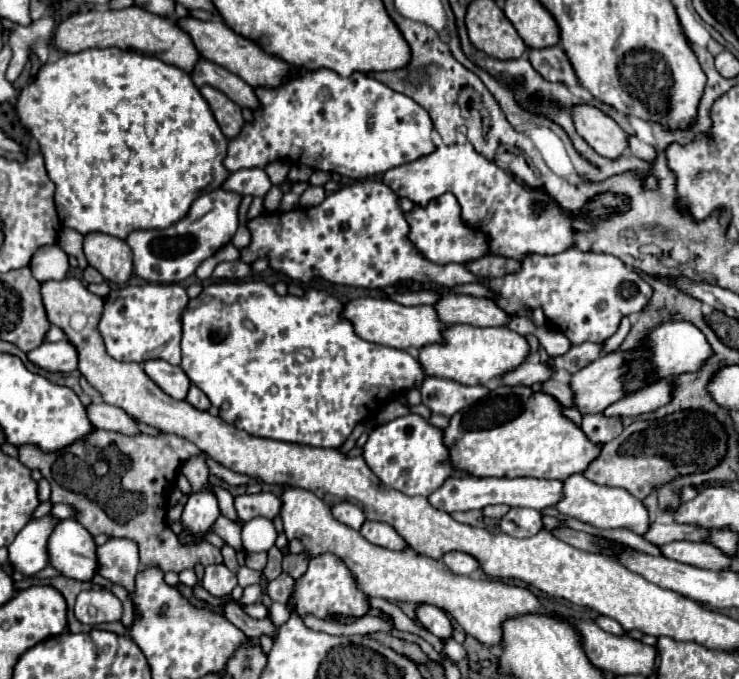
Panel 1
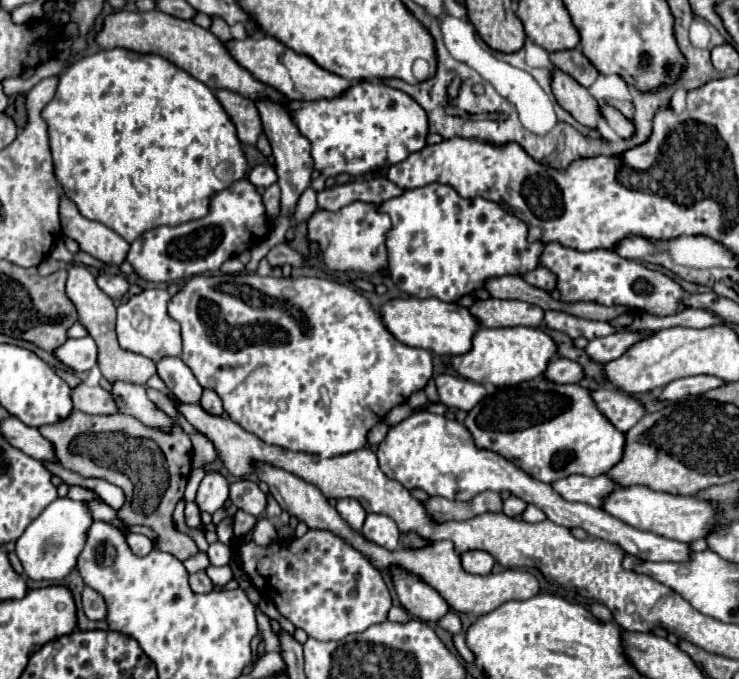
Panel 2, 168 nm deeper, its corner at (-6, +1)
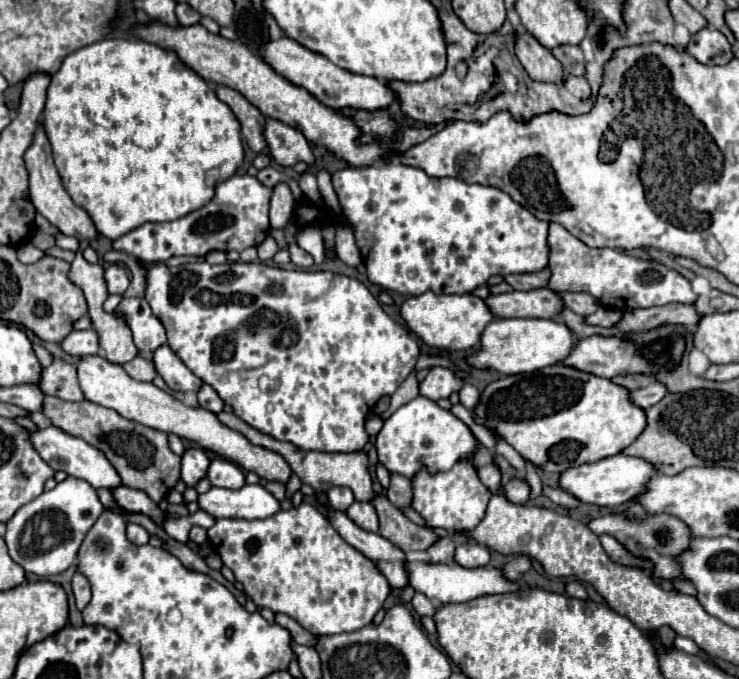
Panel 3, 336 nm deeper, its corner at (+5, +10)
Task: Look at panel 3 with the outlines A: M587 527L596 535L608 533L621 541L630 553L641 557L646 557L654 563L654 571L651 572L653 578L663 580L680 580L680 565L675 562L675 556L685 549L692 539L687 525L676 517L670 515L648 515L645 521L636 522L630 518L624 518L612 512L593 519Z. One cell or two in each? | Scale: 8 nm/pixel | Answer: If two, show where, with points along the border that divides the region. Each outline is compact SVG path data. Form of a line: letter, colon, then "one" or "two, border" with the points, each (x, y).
A: one

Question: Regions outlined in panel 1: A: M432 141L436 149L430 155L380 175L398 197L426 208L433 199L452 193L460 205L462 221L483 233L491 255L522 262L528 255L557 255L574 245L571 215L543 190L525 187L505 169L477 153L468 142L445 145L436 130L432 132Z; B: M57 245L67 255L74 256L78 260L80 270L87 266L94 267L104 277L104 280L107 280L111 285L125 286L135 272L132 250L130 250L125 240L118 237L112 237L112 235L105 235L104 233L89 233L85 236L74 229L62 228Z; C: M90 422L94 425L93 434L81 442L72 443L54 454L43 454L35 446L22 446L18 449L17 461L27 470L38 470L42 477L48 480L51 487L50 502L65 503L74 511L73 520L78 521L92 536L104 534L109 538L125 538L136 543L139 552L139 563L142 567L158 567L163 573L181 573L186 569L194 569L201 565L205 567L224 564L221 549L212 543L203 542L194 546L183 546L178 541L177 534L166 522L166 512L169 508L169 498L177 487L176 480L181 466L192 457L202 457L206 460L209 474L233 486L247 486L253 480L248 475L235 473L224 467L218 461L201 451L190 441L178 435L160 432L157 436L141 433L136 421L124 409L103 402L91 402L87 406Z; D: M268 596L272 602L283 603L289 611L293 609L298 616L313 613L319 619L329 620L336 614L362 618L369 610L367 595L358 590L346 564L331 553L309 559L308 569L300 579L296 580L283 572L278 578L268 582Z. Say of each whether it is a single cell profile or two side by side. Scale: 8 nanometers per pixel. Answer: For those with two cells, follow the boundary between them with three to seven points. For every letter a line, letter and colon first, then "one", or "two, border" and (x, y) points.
A: one
B: two, border (85, 236), (82, 249), (88, 265)
C: two, border (94, 428), (115, 430), (128, 435), (140, 433)
D: two, border (297, 580), (293, 593), (288, 606)

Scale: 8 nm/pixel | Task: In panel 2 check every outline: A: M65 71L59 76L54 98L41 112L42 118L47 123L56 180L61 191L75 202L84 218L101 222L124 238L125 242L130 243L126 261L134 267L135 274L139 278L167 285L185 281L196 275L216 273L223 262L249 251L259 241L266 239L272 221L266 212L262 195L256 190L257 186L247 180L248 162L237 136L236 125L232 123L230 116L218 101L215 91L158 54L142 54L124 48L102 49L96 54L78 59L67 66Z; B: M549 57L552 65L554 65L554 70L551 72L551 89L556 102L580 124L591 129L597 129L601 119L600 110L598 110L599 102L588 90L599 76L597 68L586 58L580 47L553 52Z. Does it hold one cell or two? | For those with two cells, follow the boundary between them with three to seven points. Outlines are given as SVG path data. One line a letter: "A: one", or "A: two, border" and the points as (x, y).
A: two, border (246, 177), (218, 191), (202, 217), (177, 225), (159, 225), (144, 231), (130, 243)
B: two, border (554, 69), (557, 68), (565, 71), (587, 89)

